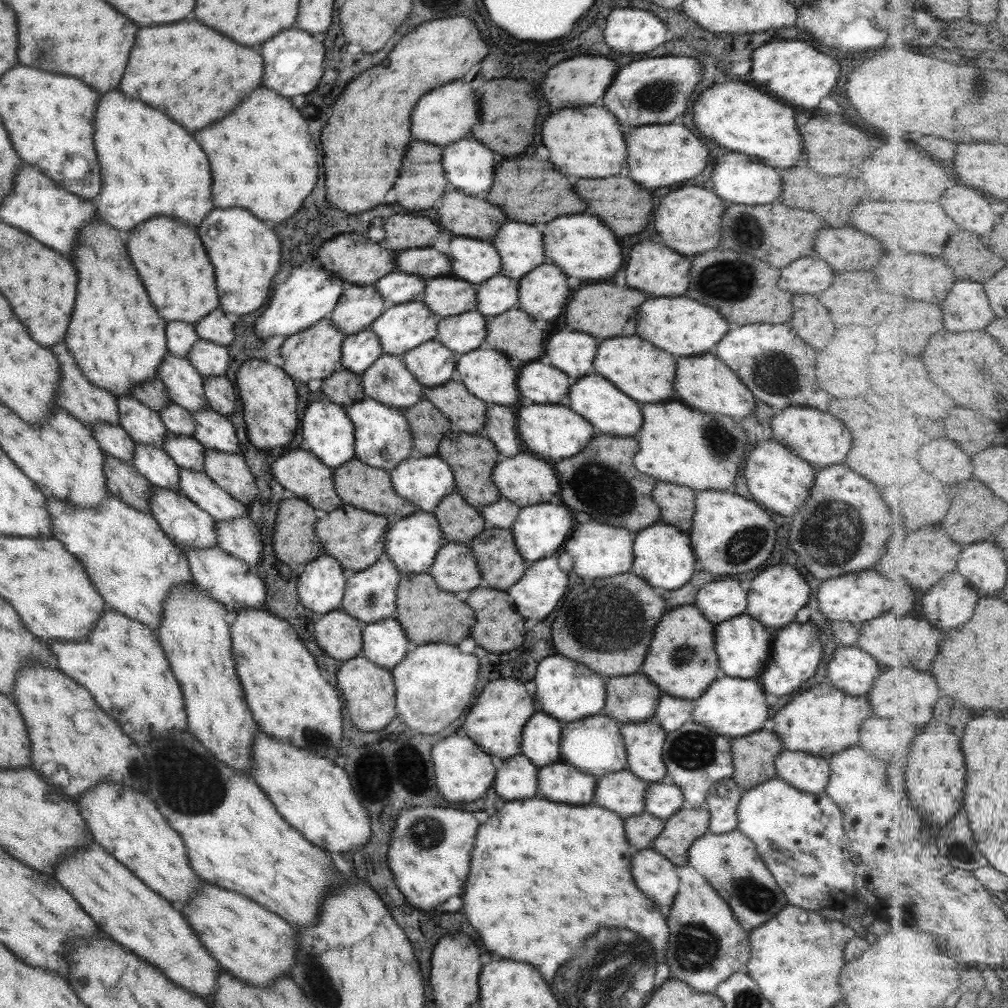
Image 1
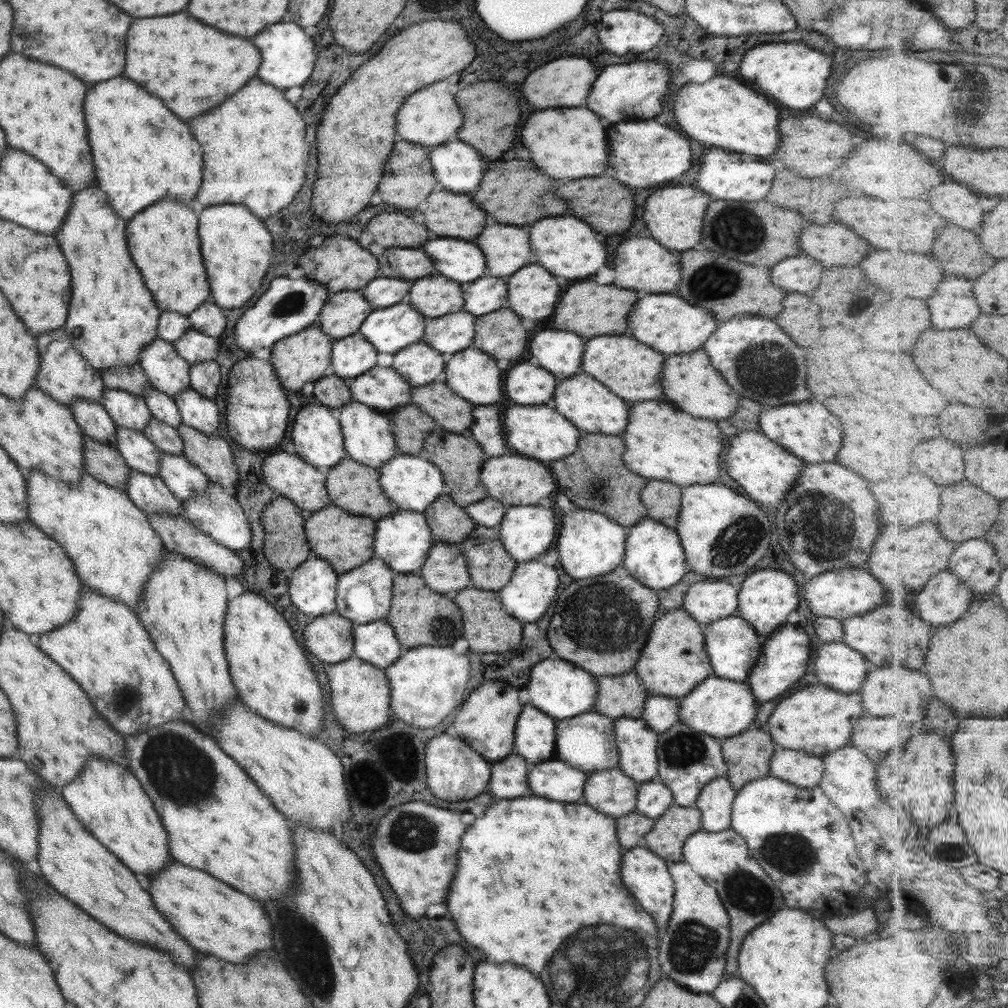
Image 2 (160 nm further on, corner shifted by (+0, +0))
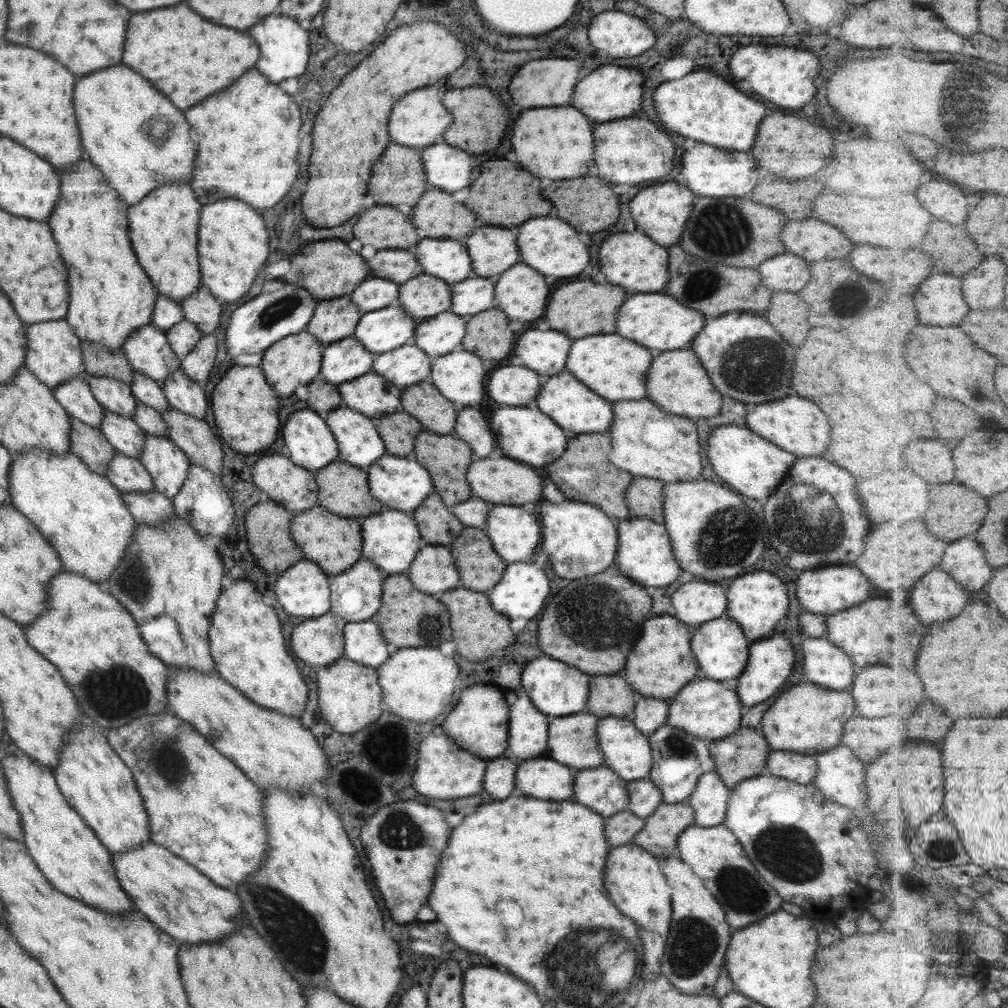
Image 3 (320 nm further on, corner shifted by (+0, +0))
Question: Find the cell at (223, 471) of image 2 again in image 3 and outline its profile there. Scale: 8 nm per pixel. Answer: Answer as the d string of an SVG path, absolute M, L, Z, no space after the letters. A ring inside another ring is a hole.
M171 407L163 409L160 417L166 436L184 452L189 462L200 464L215 476L221 476L221 438L211 432L204 419L196 419Z

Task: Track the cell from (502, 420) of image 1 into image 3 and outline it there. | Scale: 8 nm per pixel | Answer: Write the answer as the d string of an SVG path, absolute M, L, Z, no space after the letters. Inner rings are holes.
M464 407L455 415L452 434L467 444L477 459L497 454L497 446L493 448L496 442L491 440L493 433L487 428L487 422L479 408Z

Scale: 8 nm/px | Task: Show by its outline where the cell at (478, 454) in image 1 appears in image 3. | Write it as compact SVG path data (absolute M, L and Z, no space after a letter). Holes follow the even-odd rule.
M424 431L415 436L412 451L415 460L428 472L432 492L440 496L445 506L452 508L473 497L464 474L474 457L471 449L462 440L457 439L453 434L441 436Z

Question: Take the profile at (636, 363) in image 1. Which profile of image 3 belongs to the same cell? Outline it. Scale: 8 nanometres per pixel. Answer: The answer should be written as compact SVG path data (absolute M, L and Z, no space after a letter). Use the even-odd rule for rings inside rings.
M595 334L595 336L583 336L579 340L573 340L565 360L565 368L591 392L614 403L615 400L644 398L643 376L647 372L649 362L651 362L649 352L639 344L623 340L621 336L615 334L603 334L603 336Z

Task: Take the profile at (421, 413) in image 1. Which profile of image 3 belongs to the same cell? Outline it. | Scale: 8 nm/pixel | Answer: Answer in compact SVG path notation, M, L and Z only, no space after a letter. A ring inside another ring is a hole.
M401 410L376 419L376 429L385 454L405 457L414 447L414 438L425 430L418 420Z

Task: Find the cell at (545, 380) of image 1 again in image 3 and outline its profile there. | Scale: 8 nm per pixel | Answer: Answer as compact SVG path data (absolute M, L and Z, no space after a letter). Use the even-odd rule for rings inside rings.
M499 366L488 374L484 384L486 398L505 406L533 405L540 385L535 372L521 366Z

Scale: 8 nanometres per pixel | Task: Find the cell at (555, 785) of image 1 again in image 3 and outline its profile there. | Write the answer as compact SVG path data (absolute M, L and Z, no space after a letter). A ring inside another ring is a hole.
M535 758L516 764L514 788L537 800L571 800L574 771L553 759Z

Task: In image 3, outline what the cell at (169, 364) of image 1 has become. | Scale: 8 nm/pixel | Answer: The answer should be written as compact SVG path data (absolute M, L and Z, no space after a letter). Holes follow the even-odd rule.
M151 322L130 332L120 348L133 371L140 372L159 384L180 364L167 344L164 333Z

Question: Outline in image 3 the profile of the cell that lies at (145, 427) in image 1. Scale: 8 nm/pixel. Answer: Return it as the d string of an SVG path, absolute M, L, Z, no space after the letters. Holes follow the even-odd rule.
M87 375L84 380L89 385L91 394L104 410L130 418L137 400L131 394L129 383L97 375Z

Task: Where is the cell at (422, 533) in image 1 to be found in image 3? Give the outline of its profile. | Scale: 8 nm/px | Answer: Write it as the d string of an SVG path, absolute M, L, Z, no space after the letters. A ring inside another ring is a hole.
M385 506L378 513L369 515L369 518L365 520L360 520L360 526L361 558L368 560L380 572L379 576L382 576L383 579L386 575L405 573L417 550L426 544L419 536L411 514Z

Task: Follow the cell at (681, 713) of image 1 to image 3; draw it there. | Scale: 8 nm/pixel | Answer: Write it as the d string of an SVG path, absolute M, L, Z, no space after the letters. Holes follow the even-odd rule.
M637 696L635 706L630 715L630 721L641 734L651 734L659 726L665 725L667 718L667 700L655 700Z

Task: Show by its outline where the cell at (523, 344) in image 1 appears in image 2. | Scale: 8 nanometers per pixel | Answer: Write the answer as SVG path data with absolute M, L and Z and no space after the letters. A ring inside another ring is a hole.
M508 306L476 316L472 346L495 360L515 360L527 348L527 332Z

